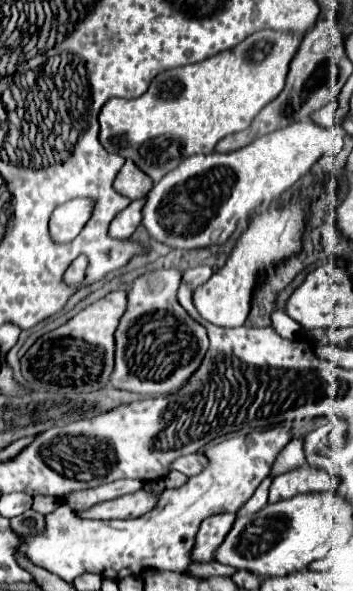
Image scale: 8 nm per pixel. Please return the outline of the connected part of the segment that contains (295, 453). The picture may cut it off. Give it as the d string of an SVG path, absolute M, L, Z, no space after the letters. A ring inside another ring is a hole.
M291 440L279 454L279 458L271 466L271 478L297 470L299 466L305 466L303 462L303 440Z

